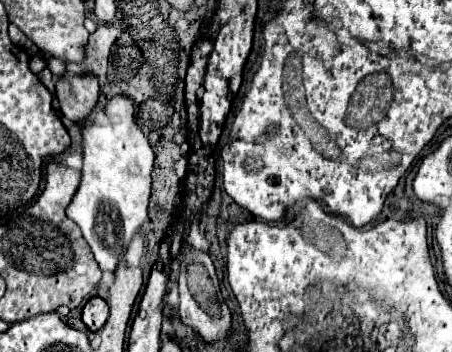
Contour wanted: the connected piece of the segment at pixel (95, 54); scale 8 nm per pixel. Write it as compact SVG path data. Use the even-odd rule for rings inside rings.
M99 24L97 30L89 36L89 42L85 46L85 60L75 64L75 62L65 62L69 74L79 74L81 70L93 70L99 78L107 74L107 62L111 56L111 46L119 36L119 24Z

